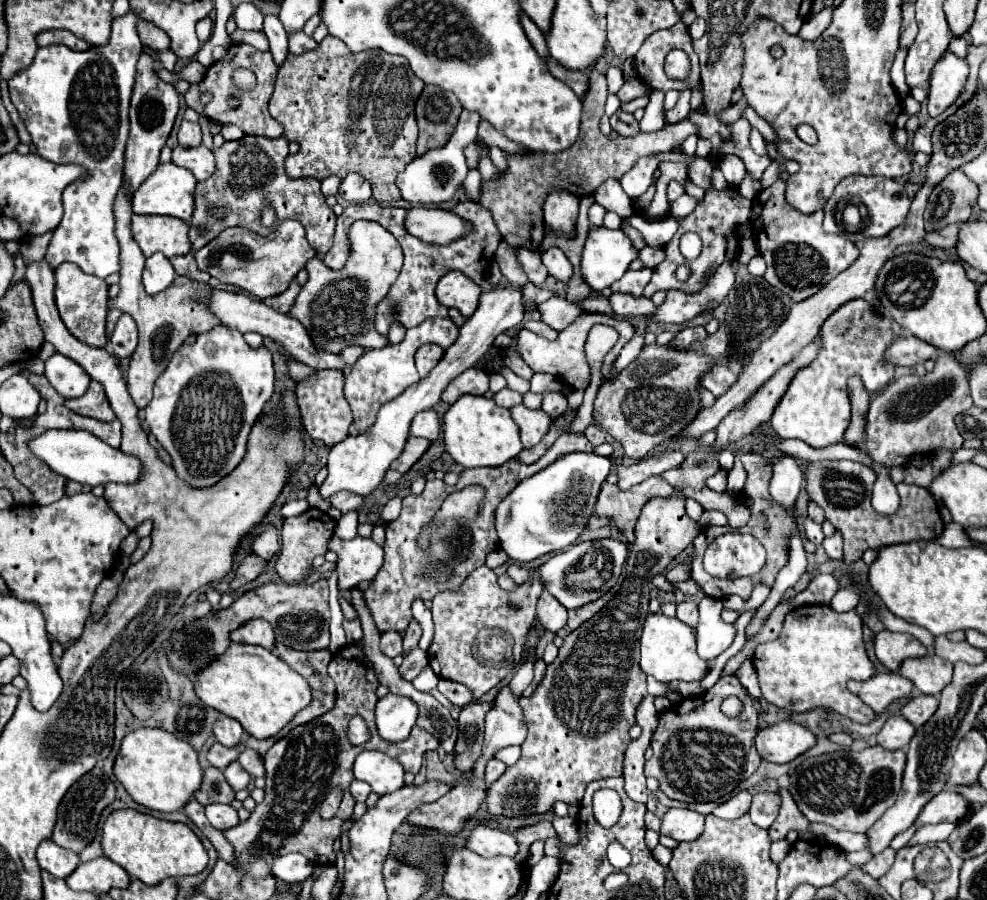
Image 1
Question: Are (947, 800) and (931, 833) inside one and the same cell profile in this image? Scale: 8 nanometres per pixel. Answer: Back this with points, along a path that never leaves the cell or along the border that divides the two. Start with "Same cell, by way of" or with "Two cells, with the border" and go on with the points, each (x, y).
Two cells, with the border (917, 828), (926, 825), (937, 825), (942, 822), (952, 822), (958, 824)

